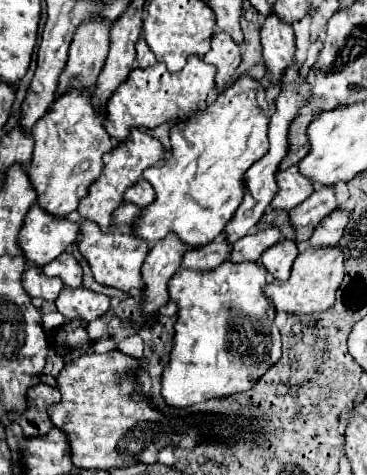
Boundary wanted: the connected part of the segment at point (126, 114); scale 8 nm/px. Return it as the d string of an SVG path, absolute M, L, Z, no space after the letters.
M139 38L137 64L141 68L135 68L129 72L127 80L115 90L115 94L107 100L107 106L105 106L105 130L115 140L125 140L129 136L129 128L151 130L169 120L175 120L175 122L183 120L207 106L205 100L209 92L215 88L215 66L205 64L199 56L189 56L187 64L179 72L169 72L167 66L157 64L147 42Z

